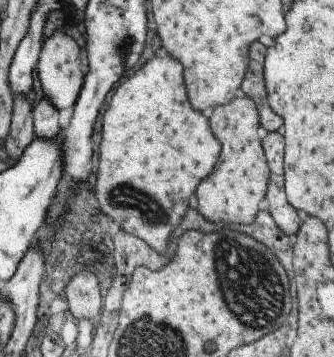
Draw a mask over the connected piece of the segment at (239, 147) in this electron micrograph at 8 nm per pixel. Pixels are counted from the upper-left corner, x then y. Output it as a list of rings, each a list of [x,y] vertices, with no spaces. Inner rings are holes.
[[[239,96],[225,106],[215,106],[209,126],[215,138],[221,140],[221,154],[207,178],[195,190],[197,212],[205,220],[215,222],[243,222],[249,224],[257,214],[258,204],[264,198],[269,169],[260,139],[257,135],[258,112],[250,98]]]

